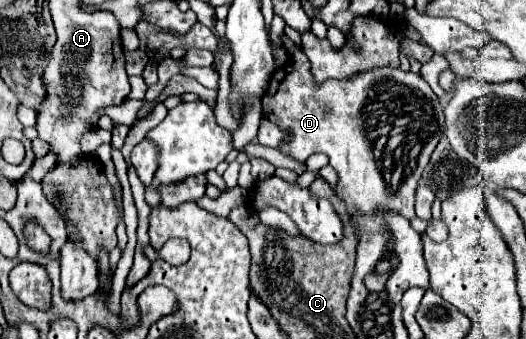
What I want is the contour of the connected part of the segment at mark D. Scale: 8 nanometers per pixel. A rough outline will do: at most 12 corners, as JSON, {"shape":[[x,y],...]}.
{"shape":[[287,34],[263,114],[325,152],[347,212],[415,218],[445,134],[399,66],[315,82]]}

